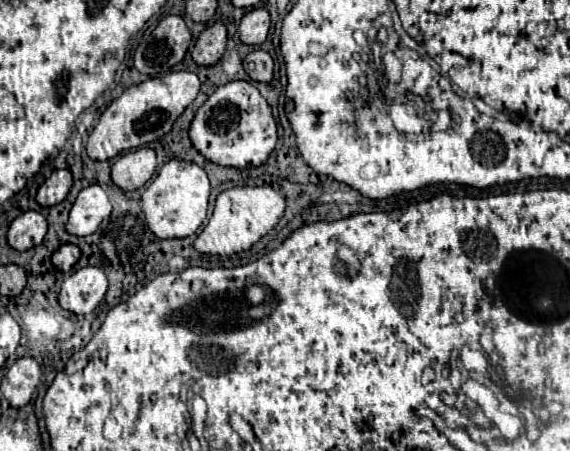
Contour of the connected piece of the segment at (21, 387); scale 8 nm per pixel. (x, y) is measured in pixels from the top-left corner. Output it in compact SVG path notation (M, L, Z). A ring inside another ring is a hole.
M19 358L3 376L1 392L13 408L23 408L31 400L39 384L39 378L41 378L41 368L37 360Z

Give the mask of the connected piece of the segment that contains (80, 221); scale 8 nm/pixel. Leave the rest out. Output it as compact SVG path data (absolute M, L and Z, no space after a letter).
M99 184L83 188L69 212L67 232L75 236L93 234L101 220L111 214L111 202Z

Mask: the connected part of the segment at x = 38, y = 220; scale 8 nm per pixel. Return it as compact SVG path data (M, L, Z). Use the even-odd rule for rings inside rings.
M29 210L11 222L7 240L9 246L15 250L29 250L33 246L39 246L45 234L47 234L47 220L39 212Z

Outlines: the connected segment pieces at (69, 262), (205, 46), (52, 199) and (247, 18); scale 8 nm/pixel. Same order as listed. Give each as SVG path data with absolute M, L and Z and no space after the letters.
M63 244L63 246L59 246L59 250L53 254L53 266L55 266L57 270L61 270L61 272L69 272L69 270L77 264L79 256L81 256L81 252L79 252L77 246L73 246L73 244Z
M217 20L199 34L191 56L199 66L213 66L223 56L225 44L227 44L227 28L221 20Z
M55 170L37 190L37 202L41 206L55 206L65 200L73 184L69 170Z
M255 8L241 18L239 38L245 44L253 44L253 46L263 44L269 34L269 26L271 26L269 12L265 8Z

